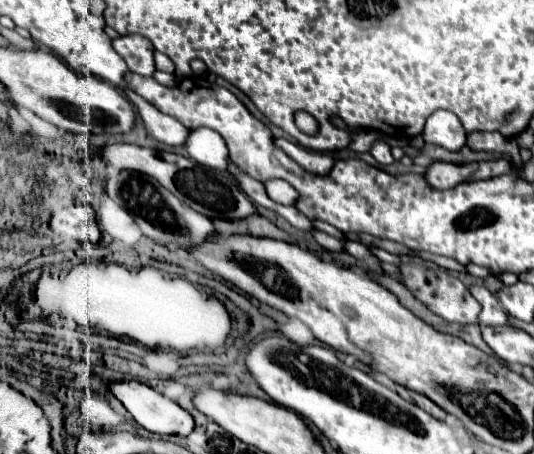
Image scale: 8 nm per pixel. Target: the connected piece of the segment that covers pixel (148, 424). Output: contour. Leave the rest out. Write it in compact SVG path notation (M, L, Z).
M130 380L130 382L116 382L110 386L110 390L114 392L114 396L126 406L126 410L132 414L132 418L144 426L150 432L156 434L178 434L178 436L188 436L194 432L194 418L190 412L186 412L184 408L180 408L174 400L164 398L162 394L158 394L156 390L152 390L150 386Z

